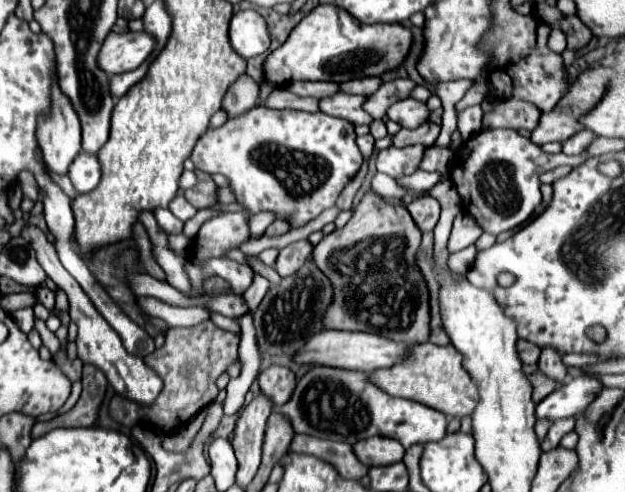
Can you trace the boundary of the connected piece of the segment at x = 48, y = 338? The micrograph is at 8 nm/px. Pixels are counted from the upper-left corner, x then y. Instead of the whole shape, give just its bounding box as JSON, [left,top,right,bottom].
[35,320,61,358]

